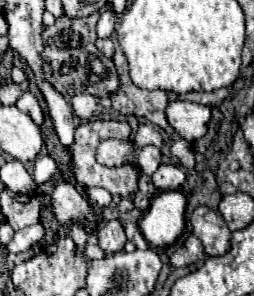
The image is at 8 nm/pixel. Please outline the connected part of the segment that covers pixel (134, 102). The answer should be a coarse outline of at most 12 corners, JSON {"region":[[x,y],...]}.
{"region":[[116,48],[114,64],[120,86],[110,96],[124,116],[154,122],[168,134],[164,90],[142,90],[128,74],[128,62]]}

